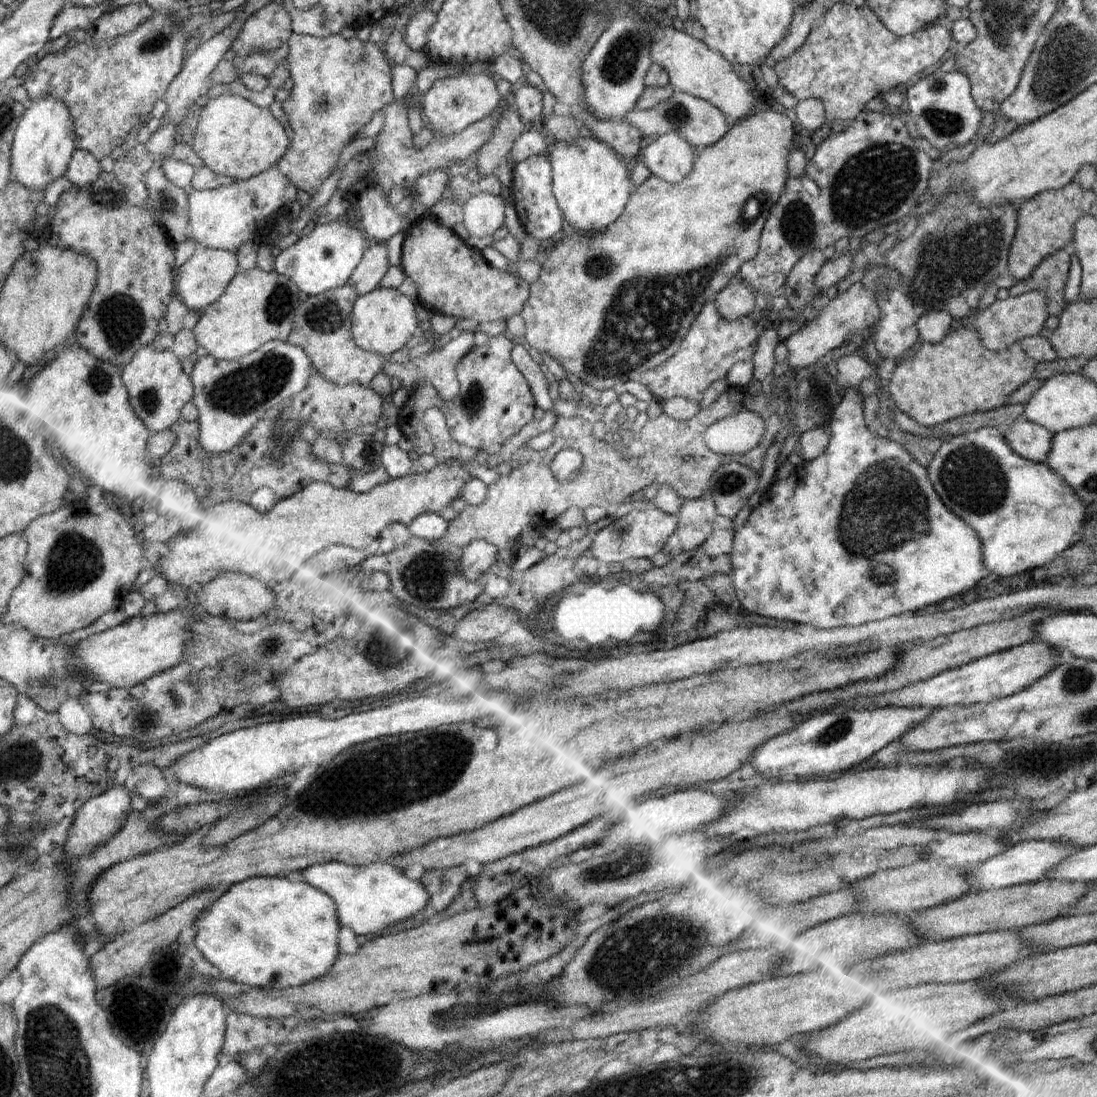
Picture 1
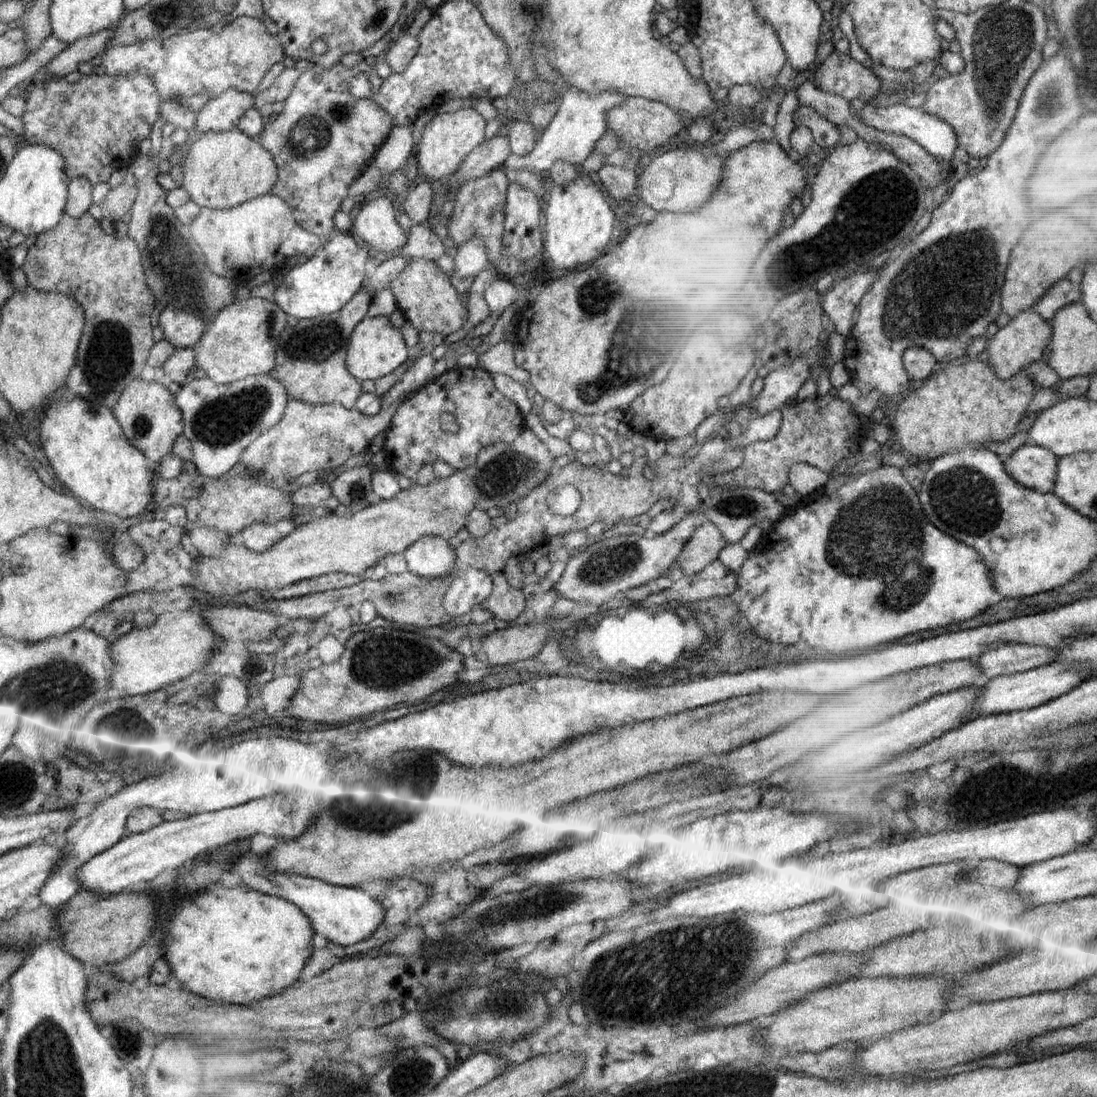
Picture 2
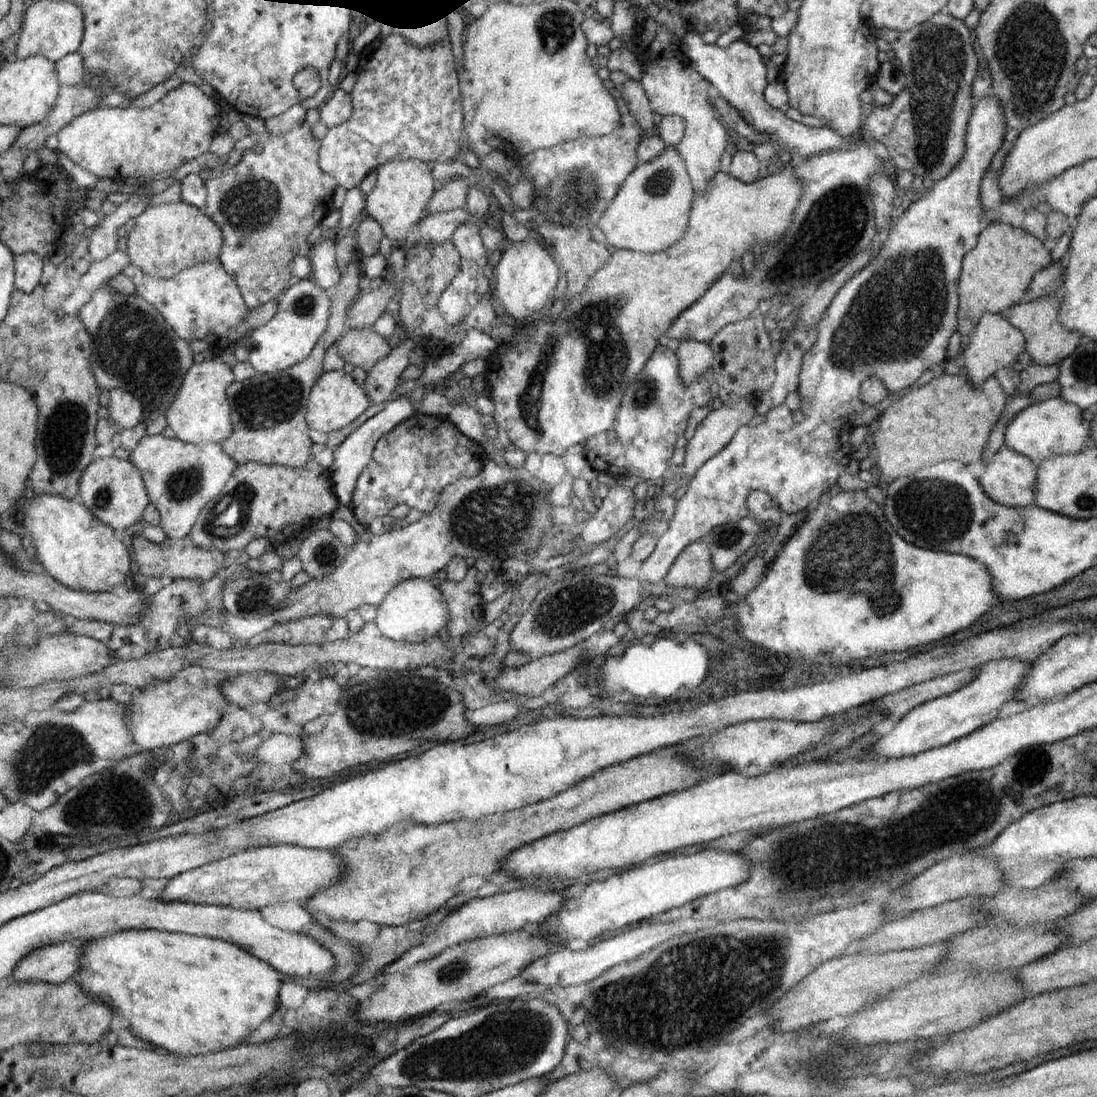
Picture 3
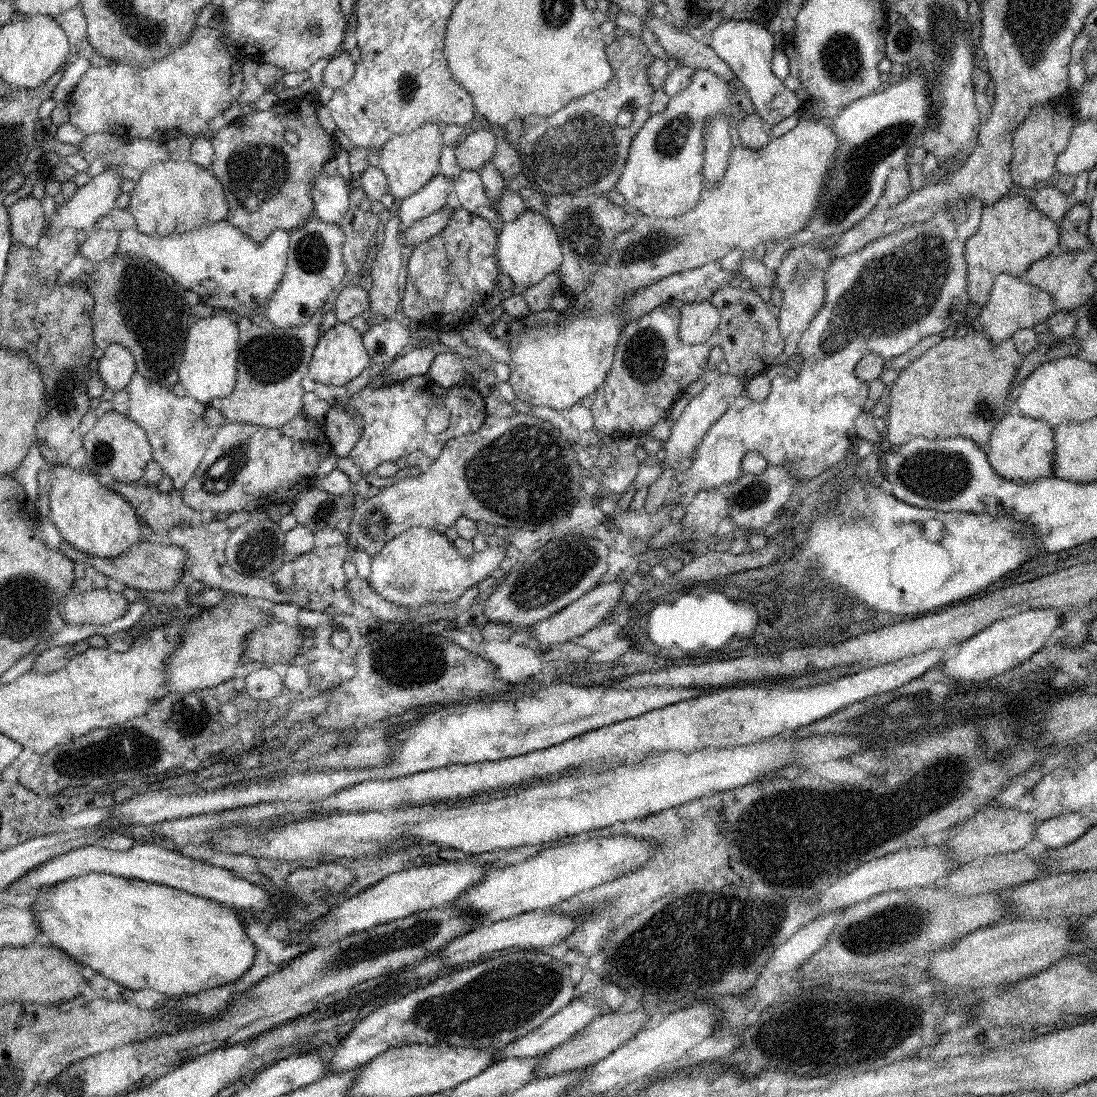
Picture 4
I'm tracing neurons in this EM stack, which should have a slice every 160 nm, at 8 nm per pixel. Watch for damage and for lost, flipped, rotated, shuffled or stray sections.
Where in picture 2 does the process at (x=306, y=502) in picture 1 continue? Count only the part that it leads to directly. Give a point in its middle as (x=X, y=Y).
(x=504, y=472)

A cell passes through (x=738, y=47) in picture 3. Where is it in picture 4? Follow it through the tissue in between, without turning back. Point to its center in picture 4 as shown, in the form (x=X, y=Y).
(x=745, y=47)

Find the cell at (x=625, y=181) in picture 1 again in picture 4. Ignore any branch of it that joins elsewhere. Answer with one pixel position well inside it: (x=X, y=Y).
(x=528, y=250)

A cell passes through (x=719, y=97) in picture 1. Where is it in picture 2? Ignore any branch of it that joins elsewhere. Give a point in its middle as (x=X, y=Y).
(x=600, y=2)

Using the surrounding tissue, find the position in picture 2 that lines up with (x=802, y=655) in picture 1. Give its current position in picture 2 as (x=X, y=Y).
(x=788, y=683)

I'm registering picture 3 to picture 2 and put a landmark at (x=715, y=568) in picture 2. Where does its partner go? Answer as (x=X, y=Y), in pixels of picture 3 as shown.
(x=684, y=599)

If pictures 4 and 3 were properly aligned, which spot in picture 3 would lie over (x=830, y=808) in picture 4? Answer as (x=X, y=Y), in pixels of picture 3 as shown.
(x=839, y=845)

